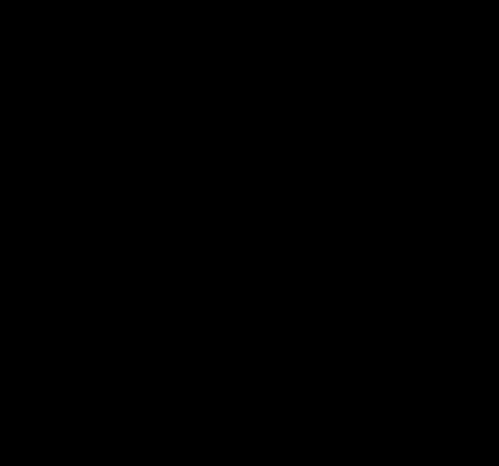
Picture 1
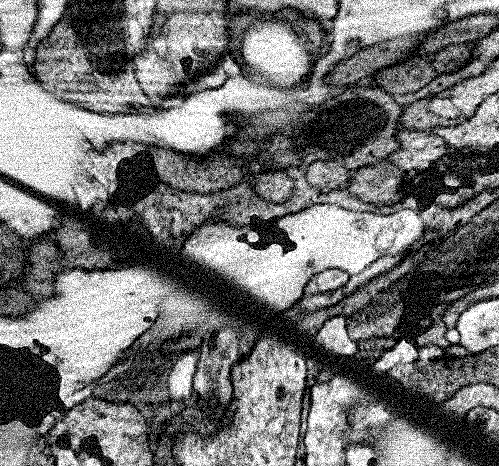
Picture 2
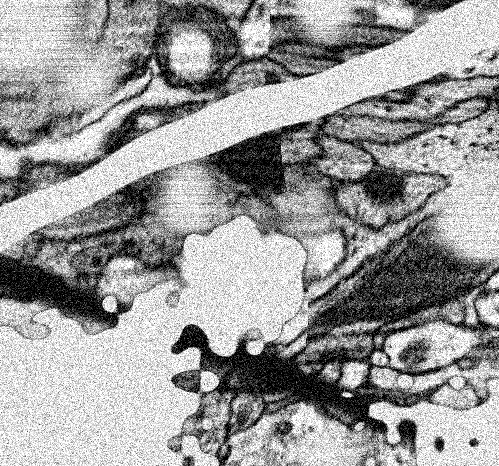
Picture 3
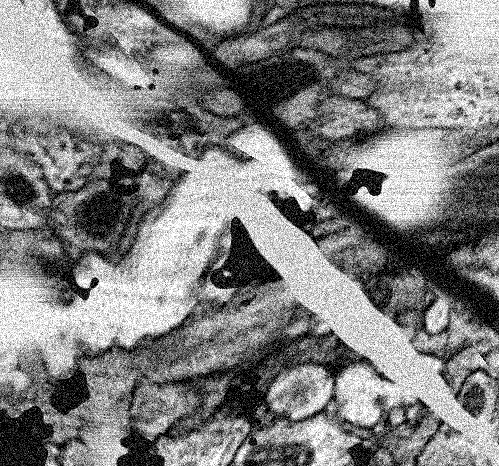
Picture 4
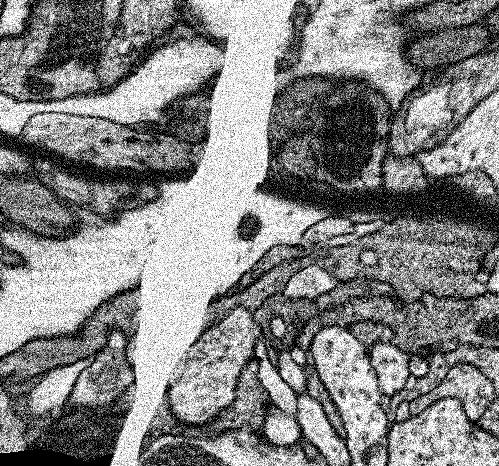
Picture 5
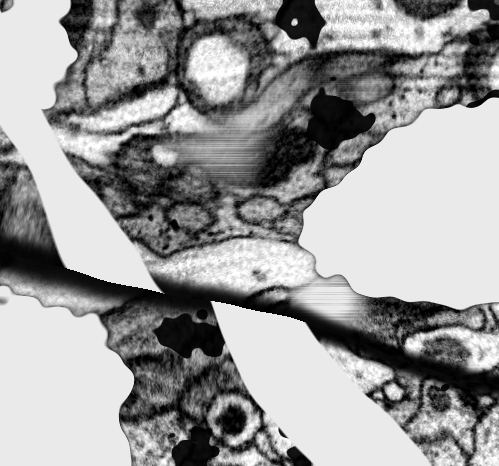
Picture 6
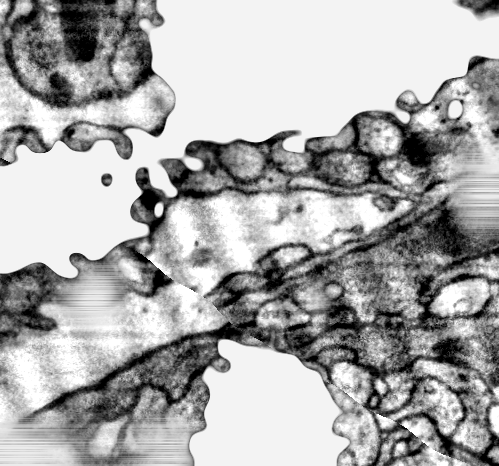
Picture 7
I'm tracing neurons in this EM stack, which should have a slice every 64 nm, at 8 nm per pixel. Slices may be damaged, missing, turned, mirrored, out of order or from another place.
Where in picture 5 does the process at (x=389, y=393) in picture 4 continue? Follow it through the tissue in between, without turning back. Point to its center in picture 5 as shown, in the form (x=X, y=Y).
(x=391, y=364)

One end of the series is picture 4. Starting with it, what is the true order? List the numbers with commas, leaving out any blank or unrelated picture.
4, 6, 3, 2, 7, 5

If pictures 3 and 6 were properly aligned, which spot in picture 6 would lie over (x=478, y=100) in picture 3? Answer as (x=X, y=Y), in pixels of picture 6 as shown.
(x=457, y=81)

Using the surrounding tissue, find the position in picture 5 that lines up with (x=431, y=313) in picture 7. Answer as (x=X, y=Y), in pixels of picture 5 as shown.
(x=480, y=293)

